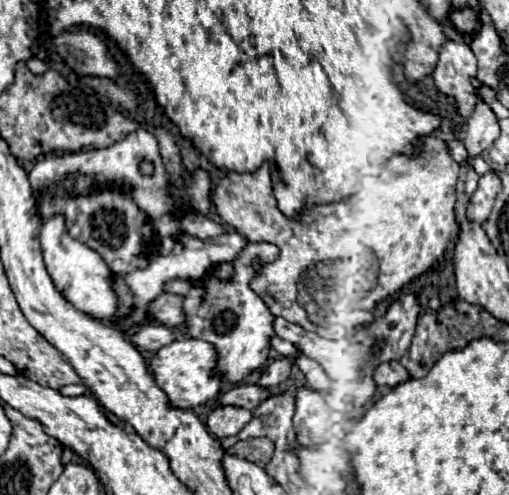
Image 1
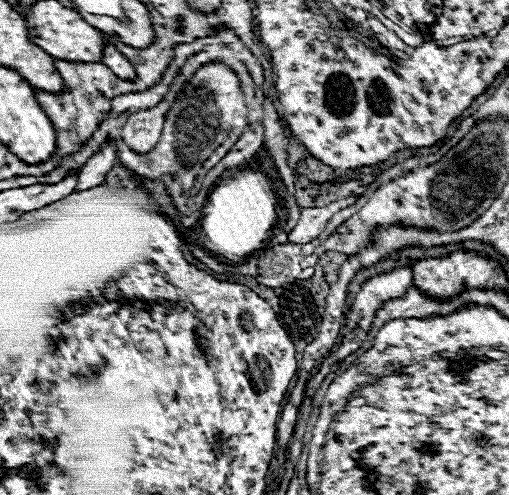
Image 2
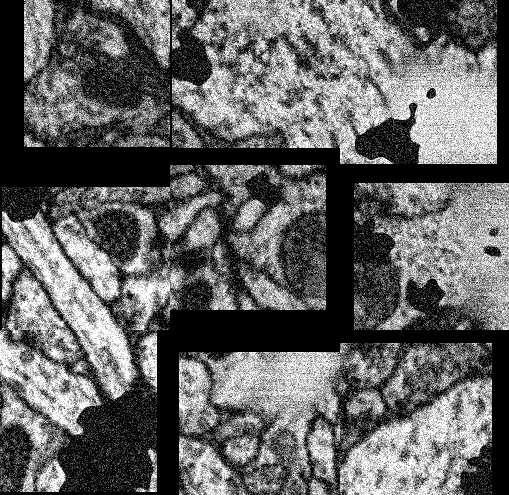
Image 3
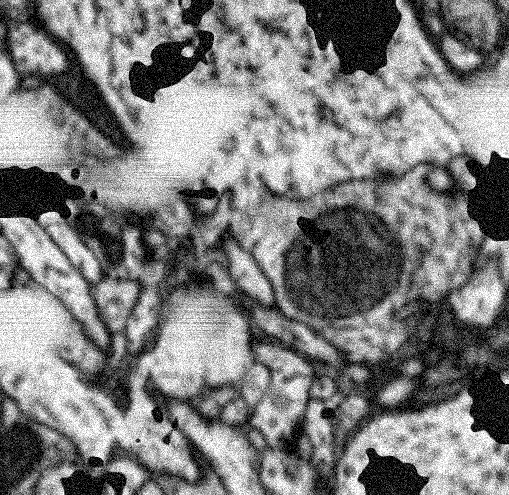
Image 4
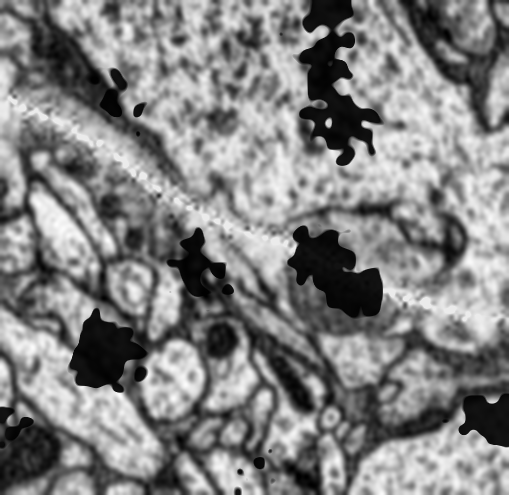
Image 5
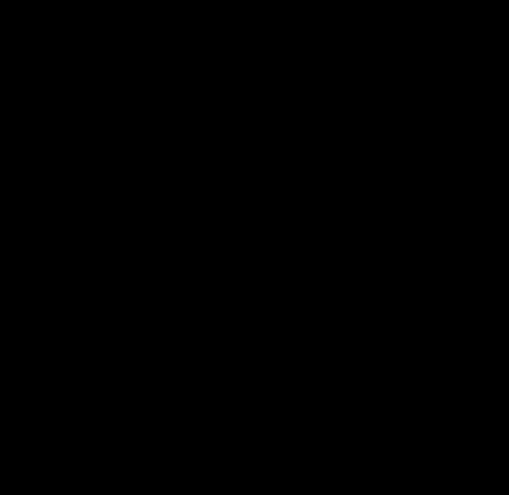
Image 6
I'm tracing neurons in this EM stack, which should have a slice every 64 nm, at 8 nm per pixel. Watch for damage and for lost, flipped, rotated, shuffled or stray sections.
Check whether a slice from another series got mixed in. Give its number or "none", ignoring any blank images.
2

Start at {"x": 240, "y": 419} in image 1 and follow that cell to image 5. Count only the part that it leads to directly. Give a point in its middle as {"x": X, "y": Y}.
{"x": 233, "y": 436}

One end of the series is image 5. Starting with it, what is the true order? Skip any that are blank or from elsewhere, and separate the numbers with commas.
5, 4, 3, 1

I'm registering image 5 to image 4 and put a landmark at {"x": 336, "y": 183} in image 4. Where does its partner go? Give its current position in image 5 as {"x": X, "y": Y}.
{"x": 311, "y": 210}

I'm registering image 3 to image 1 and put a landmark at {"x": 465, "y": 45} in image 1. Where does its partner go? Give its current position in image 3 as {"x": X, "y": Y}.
{"x": 469, "y": 48}

